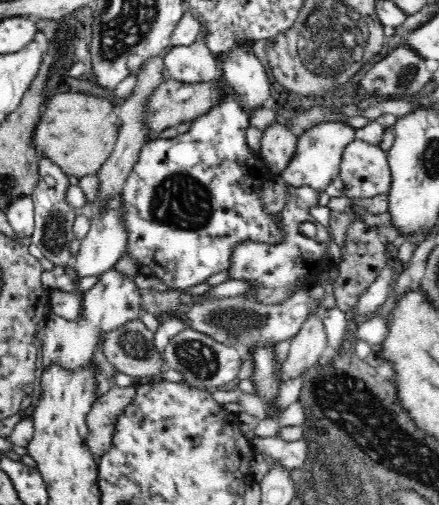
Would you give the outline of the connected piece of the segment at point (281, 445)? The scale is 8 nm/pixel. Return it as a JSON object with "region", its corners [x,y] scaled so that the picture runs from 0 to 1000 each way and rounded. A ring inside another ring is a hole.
{"region":[[[581,863],[567,873],[572,889],[581,897],[597,897],[615,903],[649,927],[679,927],[688,923],[697,905],[697,879],[692,871],[654,875],[636,863],[597,867]]]}

